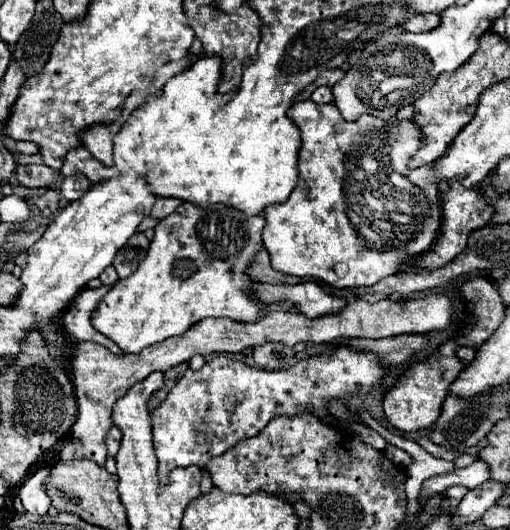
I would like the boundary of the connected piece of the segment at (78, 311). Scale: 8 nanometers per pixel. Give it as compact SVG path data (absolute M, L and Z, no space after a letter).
M105 285L99 287L99 289L83 289L73 299L73 303L67 307L67 311L63 313L61 325L63 325L63 329L67 333L71 333L71 339L101 343L101 345L107 347L112 353L121 355L122 351L117 346L117 343L113 343L109 337L105 337L103 333L99 333L93 327L93 321L91 321L93 311L97 309L99 301L103 299L103 295L107 291L109 291L109 287Z

